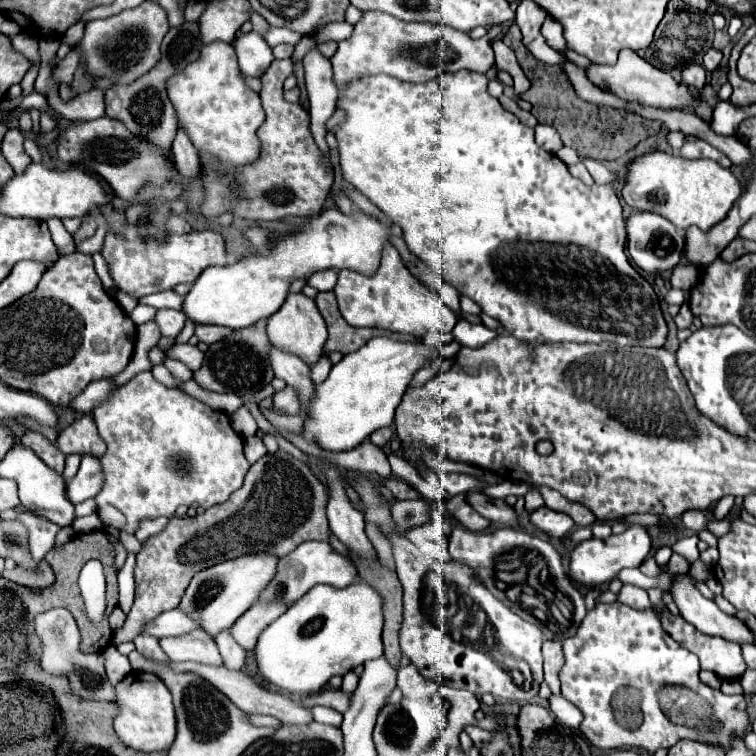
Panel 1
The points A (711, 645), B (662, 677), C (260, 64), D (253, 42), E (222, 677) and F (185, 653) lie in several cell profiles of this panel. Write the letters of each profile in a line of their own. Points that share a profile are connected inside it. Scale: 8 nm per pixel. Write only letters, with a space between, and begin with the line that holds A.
A
B
C D
E
F

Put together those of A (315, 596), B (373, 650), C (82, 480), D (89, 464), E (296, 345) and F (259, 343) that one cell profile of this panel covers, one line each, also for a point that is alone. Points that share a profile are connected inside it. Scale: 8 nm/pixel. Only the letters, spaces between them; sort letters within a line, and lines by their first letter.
A B
C D
E
F

